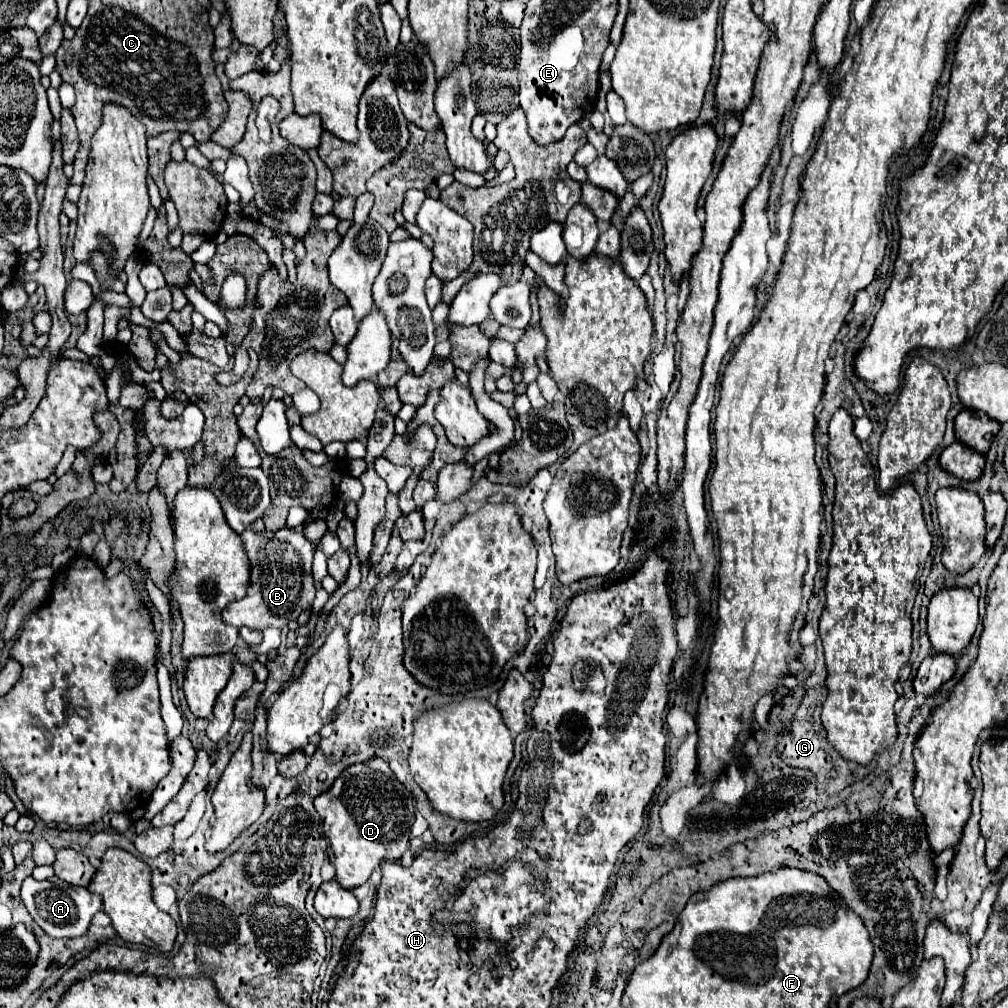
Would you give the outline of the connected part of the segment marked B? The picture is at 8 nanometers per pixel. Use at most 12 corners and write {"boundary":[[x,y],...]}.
{"boundary":[[245,530],[245,598],[223,608],[235,628],[285,628],[315,600],[313,546]]}

